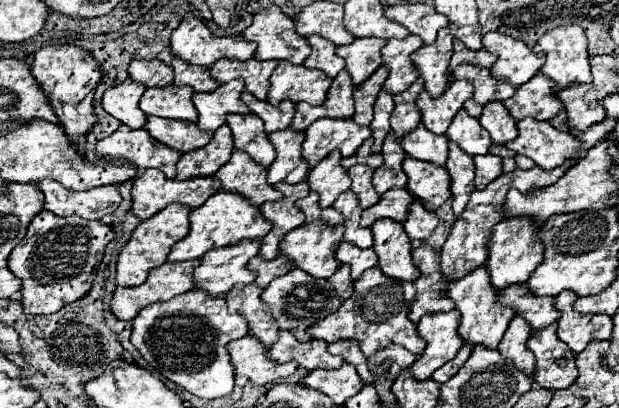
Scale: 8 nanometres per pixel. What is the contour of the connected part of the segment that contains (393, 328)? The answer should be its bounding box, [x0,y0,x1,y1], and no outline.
[308,241,424,357]

